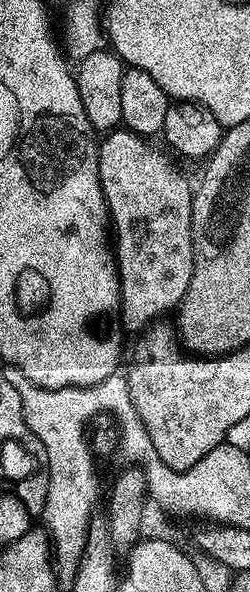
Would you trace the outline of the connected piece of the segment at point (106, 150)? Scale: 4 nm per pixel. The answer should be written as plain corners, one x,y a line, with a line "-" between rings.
116,128
98,143
99,183
103,200
107,203
110,223
115,224
113,252
119,271
118,317
123,317
127,330
143,332
158,323
162,314
176,309
189,288
193,272
193,240
191,239
191,200
193,182
190,182
165,155
150,146
146,137
133,134
126,128

